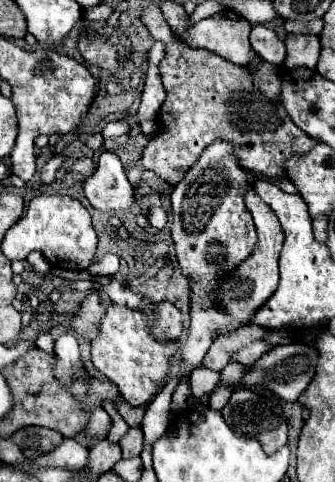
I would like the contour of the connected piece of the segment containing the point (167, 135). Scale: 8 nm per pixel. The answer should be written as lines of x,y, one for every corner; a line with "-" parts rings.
169,38
165,42
165,56
159,64
159,74
167,90
167,100
157,116
163,134
149,140
141,150
137,164
125,168
133,186
145,170
153,170
165,182
177,184
215,138
233,142
239,164
269,180
283,180
287,176
285,162
291,156
307,154
319,144
319,140
315,142
315,138
309,138
297,128
281,106
277,65
263,61
252,73
247,67
223,60
213,52
191,48
177,38

